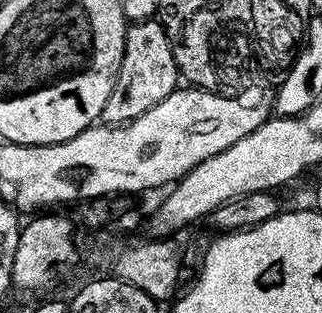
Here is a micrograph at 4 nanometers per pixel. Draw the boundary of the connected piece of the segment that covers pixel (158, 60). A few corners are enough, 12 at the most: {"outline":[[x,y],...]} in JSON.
{"outline":[[131,22],[103,120],[125,125],[177,88],[164,26]]}

